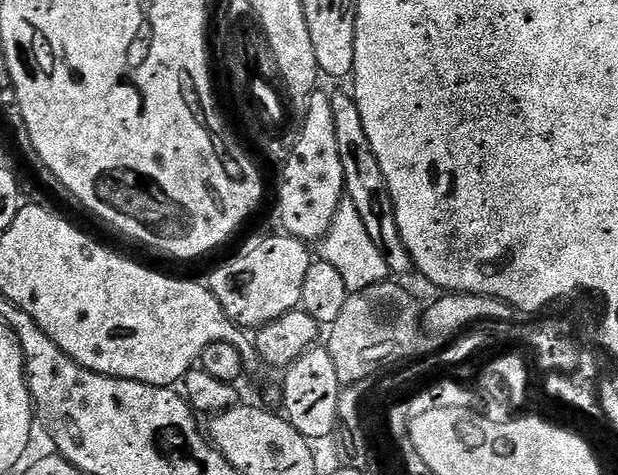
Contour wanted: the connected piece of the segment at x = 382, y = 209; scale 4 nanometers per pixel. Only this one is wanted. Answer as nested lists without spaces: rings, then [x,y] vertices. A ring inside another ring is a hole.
[[[347,91],[332,96],[334,110],[334,131],[338,142],[338,154],[342,158],[342,174],[344,175],[344,191],[346,198],[354,202],[354,210],[358,210],[358,218],[362,218],[370,239],[382,254],[382,262],[386,262],[389,273],[396,278],[404,278],[414,265],[406,246],[402,242],[402,234],[398,234],[398,222],[394,218],[394,206],[386,186],[386,178],[382,178],[382,166],[378,166],[378,158],[374,158],[374,146],[370,146],[370,138],[366,138],[366,130],[362,127],[362,114],[358,114],[355,95]]]

